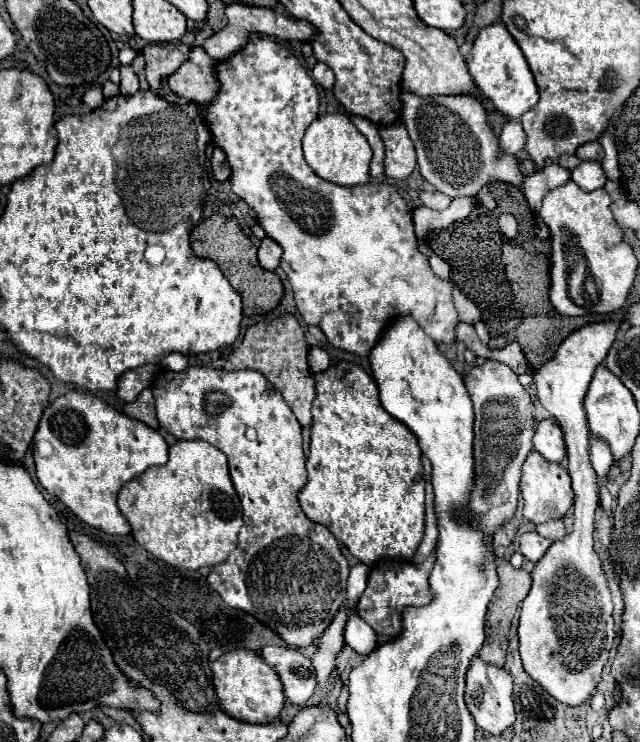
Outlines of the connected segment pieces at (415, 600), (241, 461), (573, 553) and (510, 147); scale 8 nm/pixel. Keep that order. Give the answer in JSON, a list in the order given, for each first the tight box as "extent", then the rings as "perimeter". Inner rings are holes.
[{"extent":[358,552,436,636],"perimeter":[[[432,552],[422,564],[414,564],[414,562],[406,562],[406,560],[380,560],[372,566],[370,570],[370,578],[368,578],[368,586],[364,590],[364,594],[360,596],[360,604],[358,604],[358,612],[360,618],[366,620],[372,630],[378,636],[398,636],[402,632],[402,624],[400,624],[400,612],[408,606],[424,606],[432,602],[432,590],[428,584],[428,576],[432,572],[432,564],[436,562],[436,554]]]},{"extent":[152,366,348,648],"perimeter":[[[190,366],[182,372],[160,372],[152,384],[158,422],[178,440],[206,440],[226,454],[230,476],[238,498],[242,500],[244,524],[238,534],[238,550],[208,574],[208,584],[222,596],[230,608],[244,610],[272,628],[288,646],[306,648],[324,634],[334,614],[344,602],[348,560],[342,556],[336,538],[326,526],[312,522],[298,504],[298,492],[306,484],[306,456],[302,450],[302,428],[264,374],[256,370],[212,370]],[[248,432],[254,432],[250,438]]]},{"extent":[520,322,620,706],"perimeter":[[[596,322],[572,332],[560,344],[554,360],[532,374],[538,402],[558,420],[568,454],[568,472],[574,488],[574,528],[564,540],[554,542],[532,570],[532,590],[520,610],[520,658],[524,670],[556,700],[570,706],[584,704],[610,656],[614,644],[612,600],[600,558],[594,552],[594,512],[600,504],[596,474],[588,462],[588,424],[582,400],[596,366],[606,358],[620,322]]]},{"extent":[500,120,526,154],"perimeter":[[[508,120],[500,134],[500,152],[518,154],[524,148],[524,142],[526,142],[526,136],[524,136],[522,124],[518,120]]]}]

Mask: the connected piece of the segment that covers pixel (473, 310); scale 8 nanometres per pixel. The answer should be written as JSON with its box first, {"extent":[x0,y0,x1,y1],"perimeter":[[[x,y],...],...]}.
{"extent":[452,288,480,324],"perimeter":[[[458,288],[452,290],[452,300],[454,300],[454,306],[458,310],[460,322],[466,322],[466,324],[480,322],[480,310],[478,310],[478,306],[474,302],[470,302]]]}

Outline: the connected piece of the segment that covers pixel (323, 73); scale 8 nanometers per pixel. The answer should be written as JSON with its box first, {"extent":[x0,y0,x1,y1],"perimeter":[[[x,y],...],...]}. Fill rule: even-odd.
{"extent":[312,62,334,88],"perimeter":[[[318,62],[312,70],[312,78],[322,86],[322,88],[332,88],[334,86],[334,72],[330,70],[330,66]]]}

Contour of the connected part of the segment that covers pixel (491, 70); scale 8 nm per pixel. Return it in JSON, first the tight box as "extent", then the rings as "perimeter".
{"extent":[466,22,538,118],"perimeter":[[[502,22],[490,24],[478,32],[470,54],[466,56],[466,64],[468,64],[468,70],[472,72],[476,86],[482,90],[482,94],[488,100],[492,100],[496,110],[500,110],[504,116],[520,118],[524,112],[528,112],[532,106],[536,106],[538,88],[534,82],[534,76],[528,68],[528,62],[520,50],[520,46],[506,32]]]}

